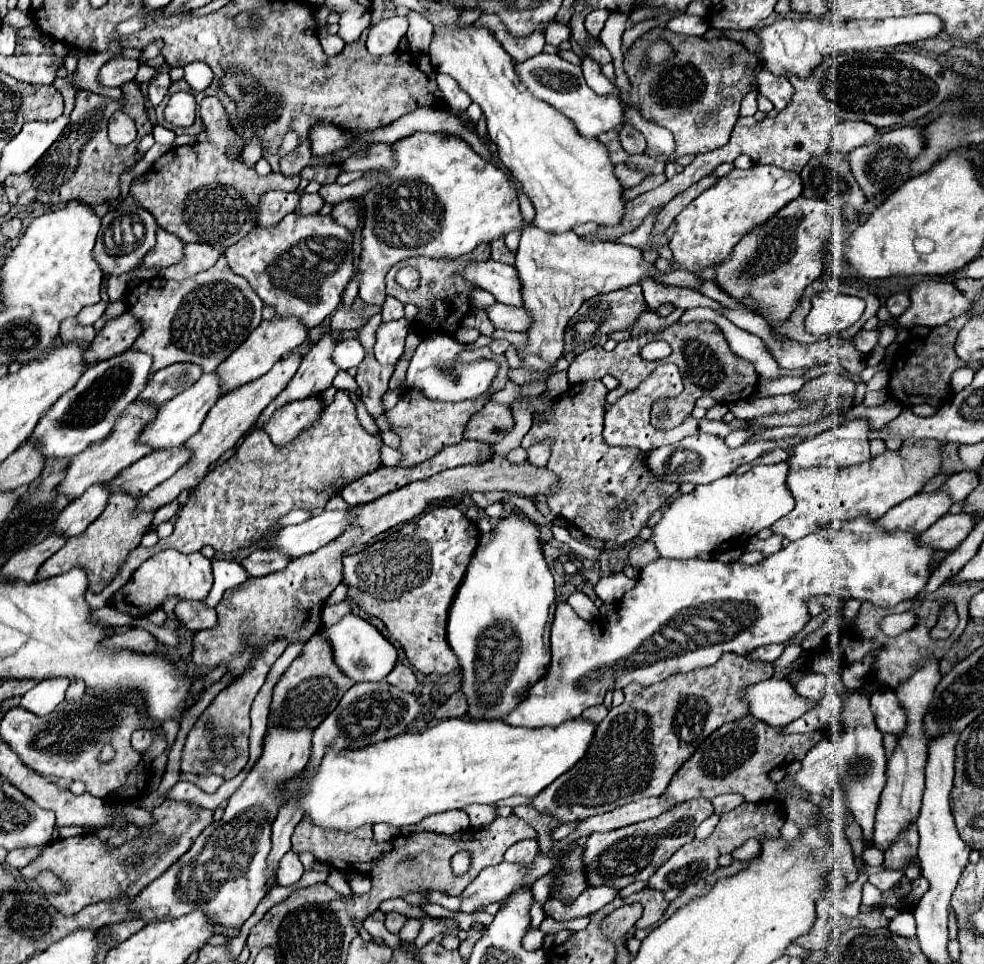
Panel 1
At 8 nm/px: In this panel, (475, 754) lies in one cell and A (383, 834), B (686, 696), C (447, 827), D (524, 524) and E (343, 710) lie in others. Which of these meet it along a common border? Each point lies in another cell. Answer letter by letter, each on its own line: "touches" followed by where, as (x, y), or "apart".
A: touches (386, 824)
B: touches (573, 766)
C: touches (439, 812)
D: touches (483, 719)
E: touches (353, 749)

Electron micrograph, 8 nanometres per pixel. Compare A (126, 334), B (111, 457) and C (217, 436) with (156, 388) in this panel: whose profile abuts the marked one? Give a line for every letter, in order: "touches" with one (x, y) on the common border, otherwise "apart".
A: apart
B: touches (147, 402)
C: apart

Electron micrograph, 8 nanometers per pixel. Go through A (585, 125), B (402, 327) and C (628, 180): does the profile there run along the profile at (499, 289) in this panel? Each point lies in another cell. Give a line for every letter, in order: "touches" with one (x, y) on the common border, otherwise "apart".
A: apart
B: apart
C: apart

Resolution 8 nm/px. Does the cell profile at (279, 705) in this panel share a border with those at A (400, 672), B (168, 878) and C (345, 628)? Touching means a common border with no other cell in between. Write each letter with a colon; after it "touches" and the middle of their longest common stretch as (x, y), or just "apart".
A: apart
B: touches (289, 728)
C: touches (333, 657)

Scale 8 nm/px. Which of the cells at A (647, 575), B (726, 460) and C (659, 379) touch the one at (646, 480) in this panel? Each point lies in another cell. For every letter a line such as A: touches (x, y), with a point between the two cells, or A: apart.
A: apart
B: touches (657, 474)
C: touches (614, 446)

